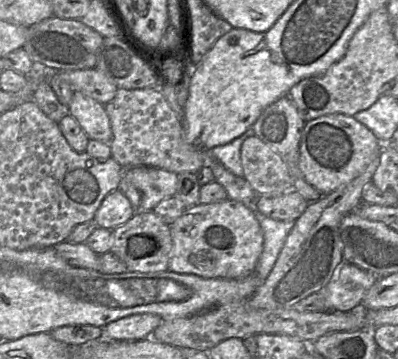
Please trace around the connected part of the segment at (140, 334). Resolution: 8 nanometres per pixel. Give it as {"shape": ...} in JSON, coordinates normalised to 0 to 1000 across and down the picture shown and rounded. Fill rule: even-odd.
{"shape":[[[337,875],[256,911],[256,936],[289,947],[359,947],[379,942],[410,891],[387,875]]]}

